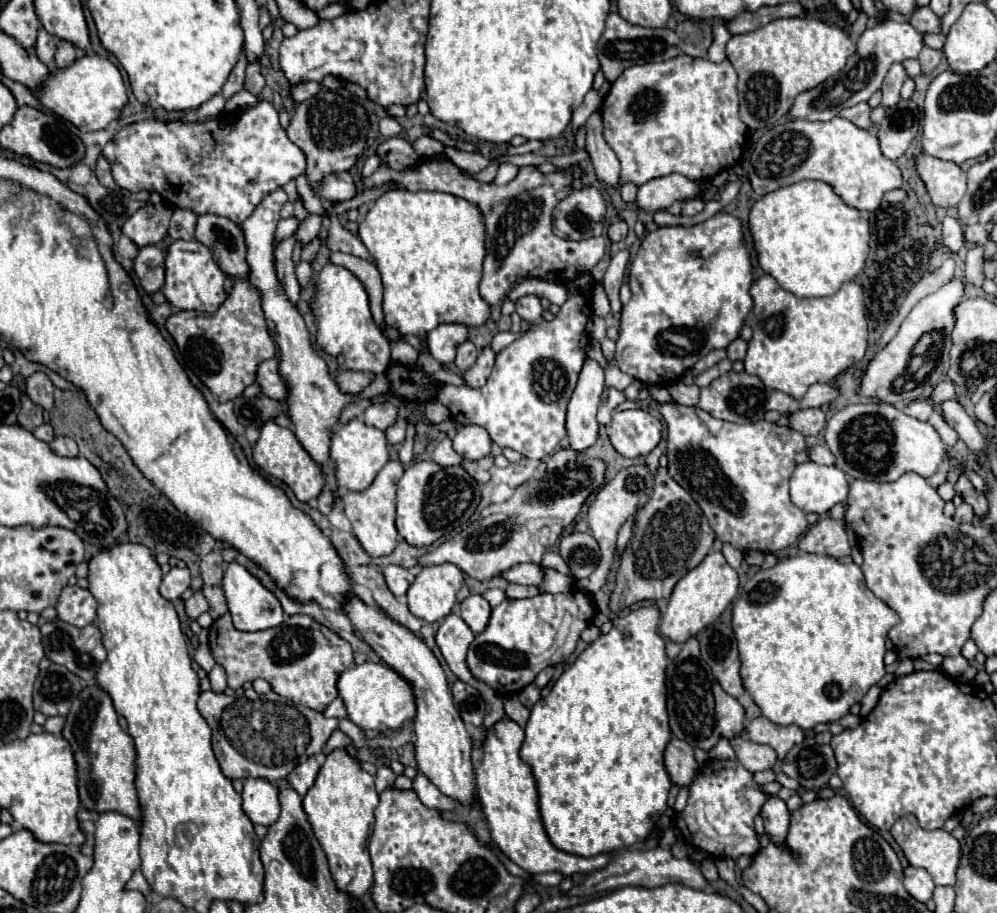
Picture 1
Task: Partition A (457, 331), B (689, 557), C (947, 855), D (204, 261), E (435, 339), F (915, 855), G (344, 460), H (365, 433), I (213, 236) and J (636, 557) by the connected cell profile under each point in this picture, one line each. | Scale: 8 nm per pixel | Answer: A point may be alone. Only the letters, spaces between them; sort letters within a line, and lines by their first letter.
A E
B J
C F
D
G H
I

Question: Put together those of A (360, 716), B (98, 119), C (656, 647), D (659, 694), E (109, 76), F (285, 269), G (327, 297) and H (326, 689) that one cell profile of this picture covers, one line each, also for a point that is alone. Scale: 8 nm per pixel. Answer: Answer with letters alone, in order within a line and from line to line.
A
B E
C D
F
G
H

